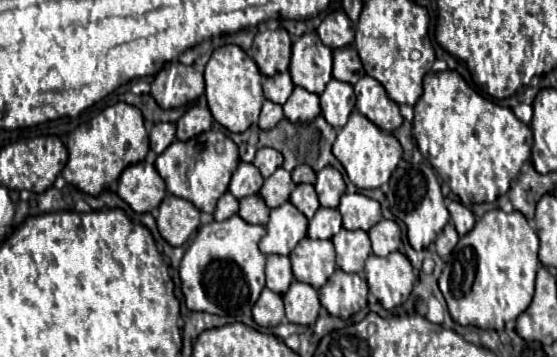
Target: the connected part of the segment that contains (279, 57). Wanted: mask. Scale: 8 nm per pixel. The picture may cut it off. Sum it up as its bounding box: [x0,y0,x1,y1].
[251,27,291,77]

